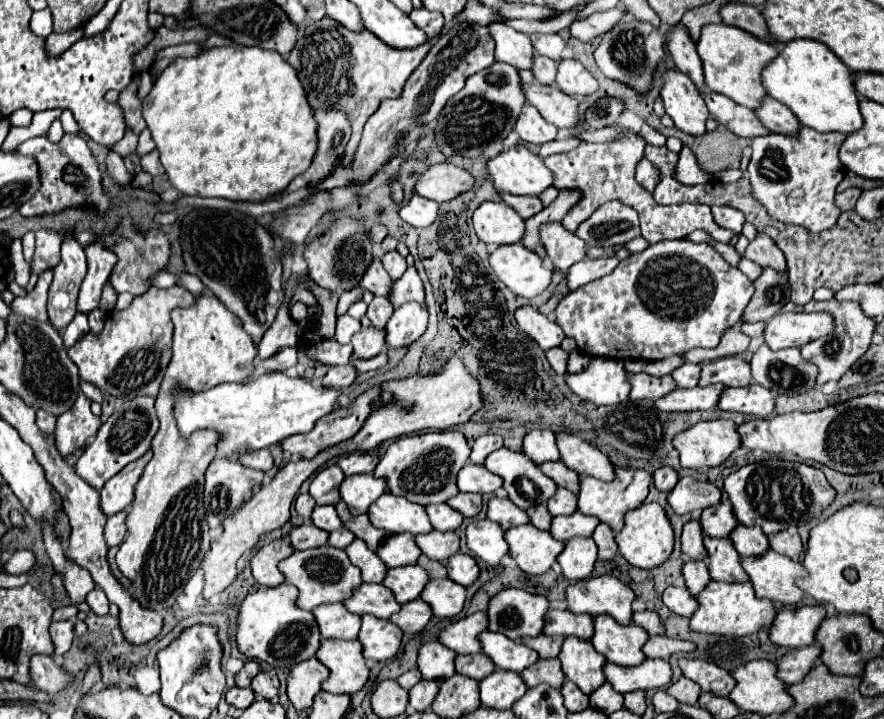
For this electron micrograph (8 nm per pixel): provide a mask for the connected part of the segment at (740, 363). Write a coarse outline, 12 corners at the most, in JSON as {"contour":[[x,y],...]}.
{"contour":[[742,356],[700,366],[700,386],[748,386],[750,370]]}

